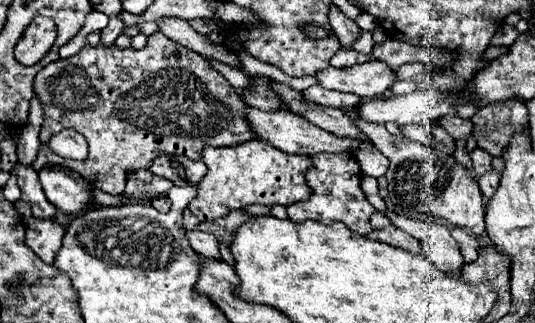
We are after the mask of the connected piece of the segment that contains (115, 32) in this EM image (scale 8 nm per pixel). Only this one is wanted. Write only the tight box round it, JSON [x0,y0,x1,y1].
[100,16,124,46]

